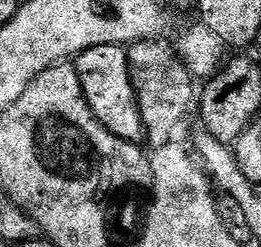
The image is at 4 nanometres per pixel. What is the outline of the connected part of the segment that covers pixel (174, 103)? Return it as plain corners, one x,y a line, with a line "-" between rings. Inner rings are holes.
157,41
138,43
128,50
129,70
133,76
133,86
137,92
137,102
143,115
143,123
148,144
154,150
161,149
174,140
173,132
181,125
181,120
189,113
189,104
194,104
195,78
185,62
172,48

